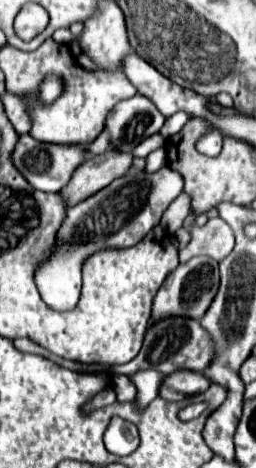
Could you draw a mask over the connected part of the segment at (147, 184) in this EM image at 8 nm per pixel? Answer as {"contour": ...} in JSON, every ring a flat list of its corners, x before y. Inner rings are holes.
{"contour":[[168,165,156,173,130,171,128,175,112,181,102,191,86,201,74,205,60,229,58,243,50,261,36,271,36,285,42,301,54,311,70,311,80,299,80,265,96,249,104,247,130,247,144,239,162,219,168,205,182,193,184,177]]}

